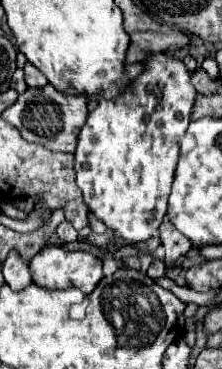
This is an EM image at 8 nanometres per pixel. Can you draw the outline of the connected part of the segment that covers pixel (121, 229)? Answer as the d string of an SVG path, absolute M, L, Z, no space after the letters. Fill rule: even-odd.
M153 55L145 61L145 71L133 81L129 91L119 95L119 99L99 103L99 107L89 113L75 149L77 185L87 209L117 237L129 243L141 243L157 235L167 213L167 191L171 191L175 159L179 155L177 135L187 131L193 101L195 89L191 89L191 71L183 61L173 55Z

